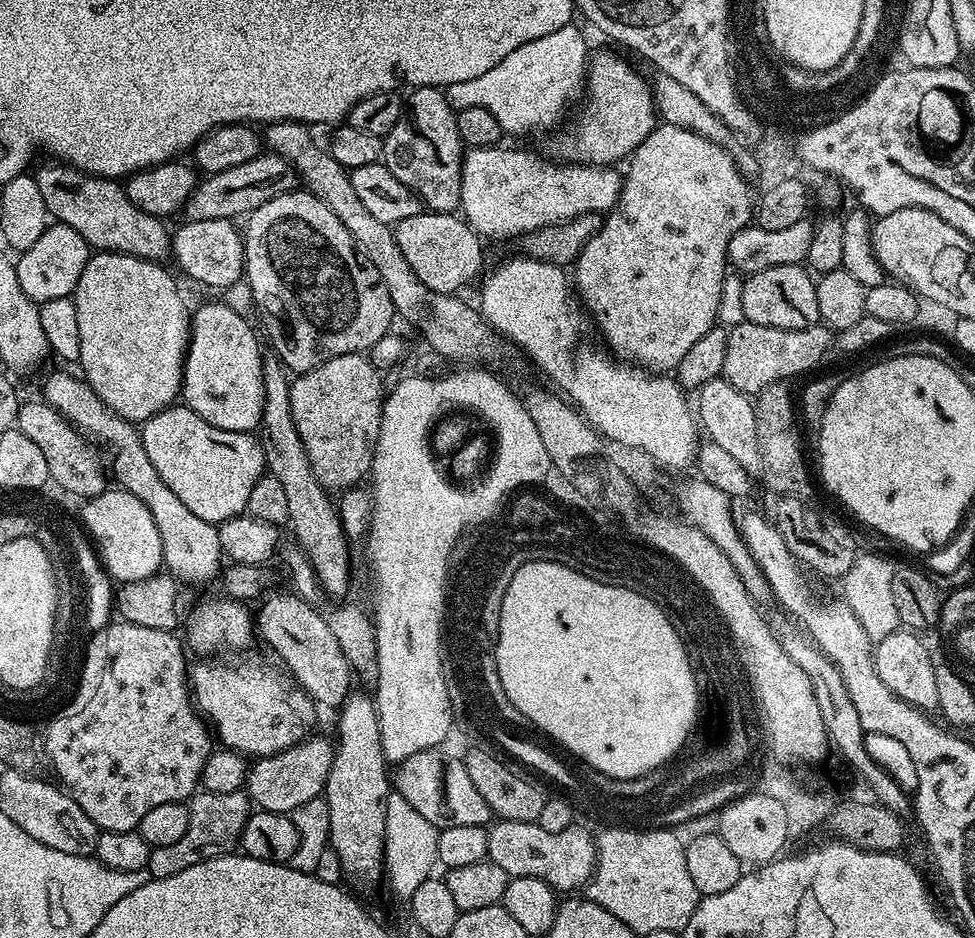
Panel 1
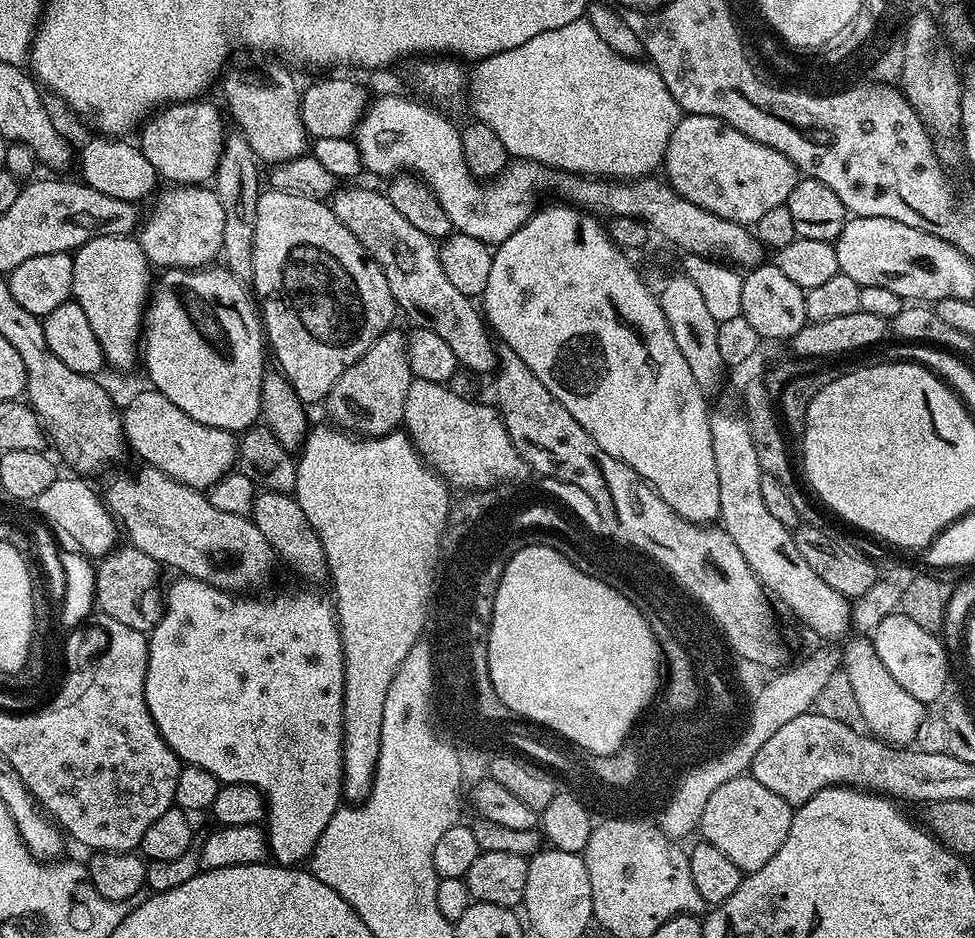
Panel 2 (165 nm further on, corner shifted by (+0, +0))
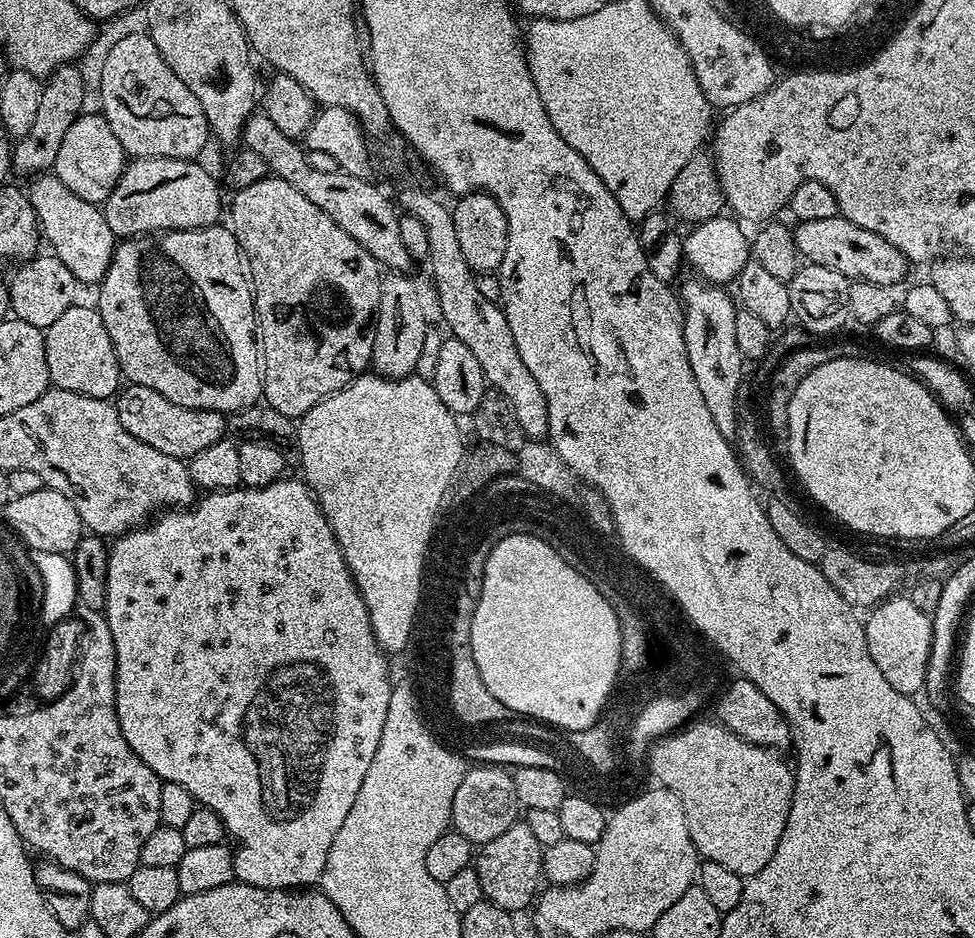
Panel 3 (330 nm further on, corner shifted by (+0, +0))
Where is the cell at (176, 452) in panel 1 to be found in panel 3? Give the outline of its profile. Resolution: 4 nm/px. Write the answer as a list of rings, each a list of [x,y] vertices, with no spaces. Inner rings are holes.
[[[129,383],[119,393],[115,405],[120,411],[122,426],[134,434],[138,442],[146,442],[146,446],[154,446],[154,450],[162,450],[162,454],[170,454],[185,462],[226,436],[225,413],[178,406],[170,402],[170,398],[162,398],[162,394],[150,386]]]

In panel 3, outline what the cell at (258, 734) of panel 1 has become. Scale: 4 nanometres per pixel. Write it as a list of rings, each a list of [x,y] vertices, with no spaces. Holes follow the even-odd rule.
[[[281,478],[261,488],[241,486],[225,492],[209,492],[201,495],[201,500],[199,497],[187,506],[161,511],[147,526],[134,528],[130,532],[125,532],[122,536],[115,537],[108,550],[106,594],[104,595],[102,611],[104,617],[108,619],[110,634],[114,638],[114,650],[116,651],[116,713],[118,714],[118,726],[122,726],[122,734],[130,748],[134,750],[134,754],[138,754],[138,758],[142,758],[142,762],[146,762],[146,766],[150,766],[150,770],[154,770],[154,774],[158,774],[163,783],[178,782],[178,786],[186,786],[186,790],[190,790],[190,794],[196,799],[197,805],[214,810],[214,814],[218,814],[218,818],[222,818],[225,833],[231,839],[233,836],[240,843],[240,849],[237,847],[232,857],[234,870],[236,871],[235,879],[239,883],[258,886],[259,888],[304,890],[309,886],[319,885],[320,875],[323,874],[326,866],[326,854],[334,842],[334,834],[338,834],[342,822],[346,822],[346,814],[350,814],[350,806],[354,806],[354,798],[358,794],[358,790],[362,790],[362,778],[366,778],[366,770],[370,770],[370,762],[374,762],[374,750],[378,750],[378,742],[382,738],[382,726],[386,726],[386,709],[390,706],[390,694],[394,687],[394,679],[392,680],[391,674],[388,673],[389,657],[376,640],[374,630],[370,626],[370,614],[366,610],[366,602],[346,566],[346,558],[334,538],[334,530],[330,526],[330,522],[322,514],[320,504],[316,497],[312,495],[312,489],[304,483],[303,479],[288,479]]]

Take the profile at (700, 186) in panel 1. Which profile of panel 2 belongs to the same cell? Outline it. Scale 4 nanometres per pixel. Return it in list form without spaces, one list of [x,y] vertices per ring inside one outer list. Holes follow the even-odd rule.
[[[691,114],[681,115],[678,126],[674,126],[663,167],[668,168],[667,183],[678,196],[694,202],[694,206],[702,206],[702,210],[710,210],[710,214],[718,214],[718,218],[739,220],[745,226],[754,226],[762,214],[785,207],[798,179],[798,169],[786,154],[742,134],[718,118]]]

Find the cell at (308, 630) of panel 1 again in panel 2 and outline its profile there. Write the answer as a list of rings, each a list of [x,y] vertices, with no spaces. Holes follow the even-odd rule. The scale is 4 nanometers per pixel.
[[[140,466],[133,476],[128,472],[120,472],[109,482],[108,489],[103,489],[102,499],[108,505],[109,512],[115,516],[123,535],[124,532],[128,535],[127,543],[142,550],[142,554],[150,554],[150,558],[157,560],[165,569],[177,568],[180,571],[177,573],[193,576],[196,580],[225,590],[256,588],[266,583],[272,572],[272,547],[252,519],[218,510],[218,506],[209,502],[201,489],[186,486],[162,474],[162,470]]]

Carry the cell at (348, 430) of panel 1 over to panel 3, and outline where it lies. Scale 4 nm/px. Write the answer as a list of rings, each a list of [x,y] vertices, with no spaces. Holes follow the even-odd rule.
[[[389,271],[380,282],[380,306],[374,317],[371,367],[379,375],[400,380],[415,373],[422,344],[430,331],[420,288],[403,271]]]

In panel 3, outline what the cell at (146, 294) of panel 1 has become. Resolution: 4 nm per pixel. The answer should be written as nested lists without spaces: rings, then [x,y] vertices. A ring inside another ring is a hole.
[[[41,174],[35,177],[29,184],[32,185],[27,185],[26,188],[28,201],[32,203],[36,211],[36,218],[40,222],[43,239],[46,241],[46,244],[48,240],[49,246],[52,247],[49,249],[59,260],[66,262],[66,270],[70,270],[70,274],[74,274],[74,278],[81,285],[99,285],[110,266],[112,253],[115,252],[118,243],[118,237],[110,230],[103,211],[97,205],[75,196],[54,174]]]

